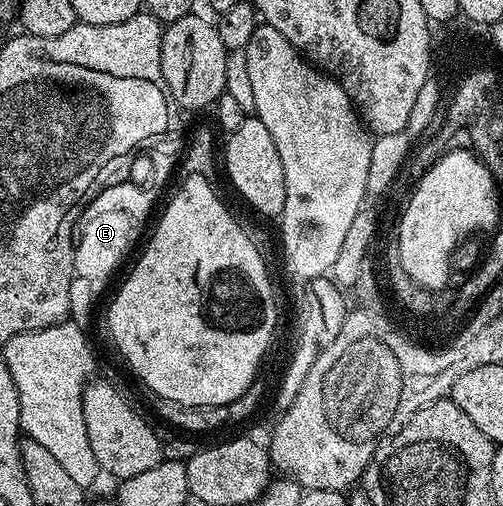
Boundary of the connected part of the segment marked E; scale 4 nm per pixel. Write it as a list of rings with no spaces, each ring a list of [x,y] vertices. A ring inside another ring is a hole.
[[[134,180],[119,182],[103,190],[83,211],[77,229],[78,239],[74,255],[75,277],[70,283],[70,320],[79,328],[88,330],[93,309],[118,269],[123,257],[137,240],[157,199],[153,187],[143,187]]]

